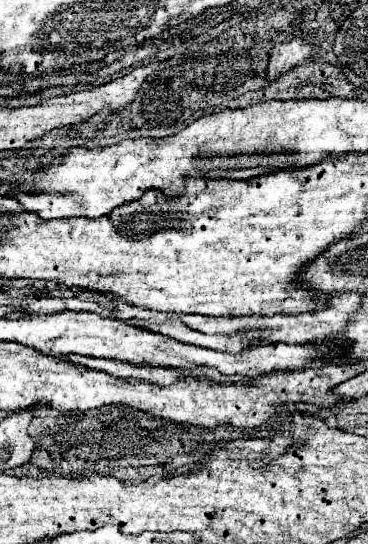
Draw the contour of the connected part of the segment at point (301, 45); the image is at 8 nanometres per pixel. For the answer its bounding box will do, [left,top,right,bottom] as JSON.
[269,38,313,80]

